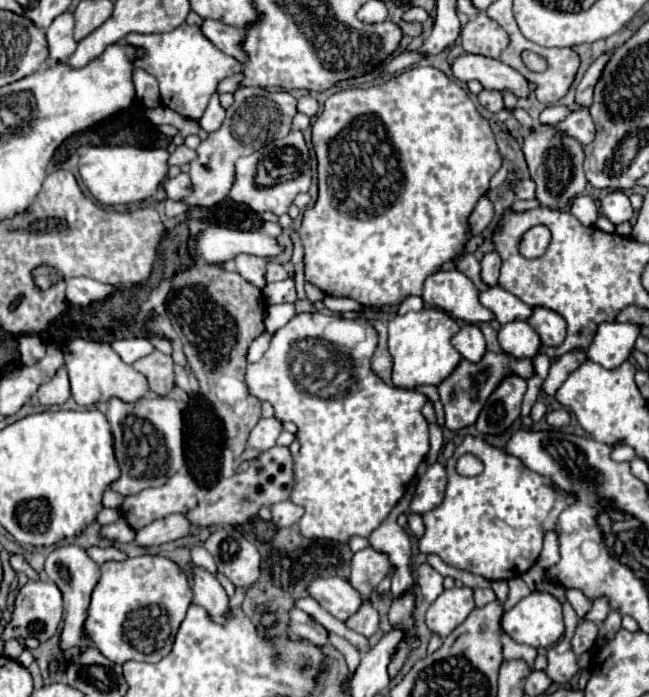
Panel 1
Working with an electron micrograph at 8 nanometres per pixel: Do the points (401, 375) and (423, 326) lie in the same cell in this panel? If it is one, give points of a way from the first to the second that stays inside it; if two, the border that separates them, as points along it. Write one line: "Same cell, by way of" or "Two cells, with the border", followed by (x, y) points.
Same cell, by way of (416, 351)

